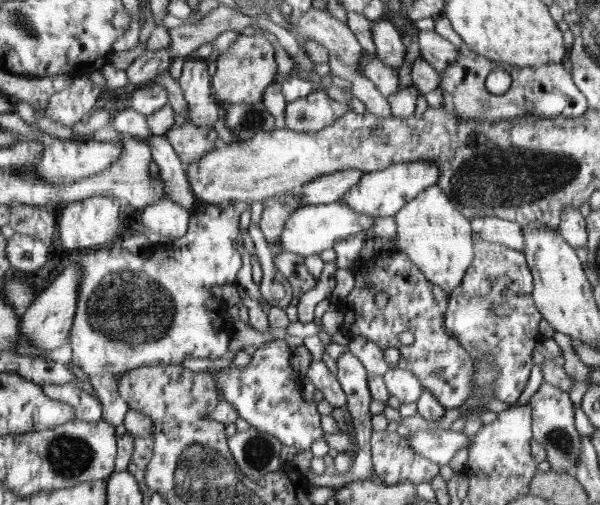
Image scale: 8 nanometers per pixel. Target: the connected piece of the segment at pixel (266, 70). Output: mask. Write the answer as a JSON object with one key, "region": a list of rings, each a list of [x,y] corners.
{"region":[[[242,35],[229,46],[224,54],[217,58],[217,67],[212,77],[213,96],[222,105],[257,104],[262,100],[264,88],[276,76],[274,46],[263,35]]]}

